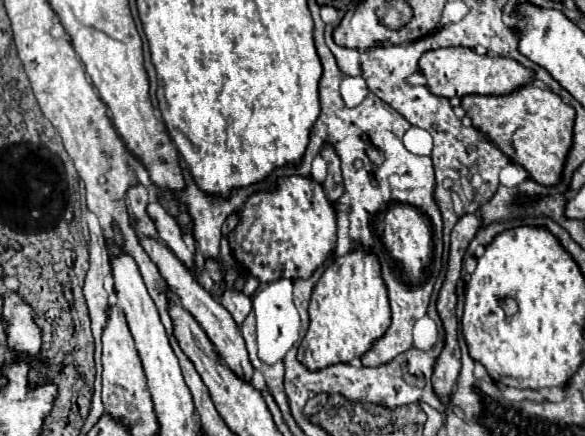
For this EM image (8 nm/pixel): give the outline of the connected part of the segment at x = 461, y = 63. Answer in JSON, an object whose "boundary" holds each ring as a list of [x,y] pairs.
{"boundary":[[[445,47],[437,51],[425,51],[419,59],[419,71],[427,79],[427,87],[433,95],[441,97],[463,97],[463,95],[505,95],[517,87],[527,85],[533,79],[533,73],[525,69],[515,59],[497,57],[497,55],[477,55],[467,47]]]}

